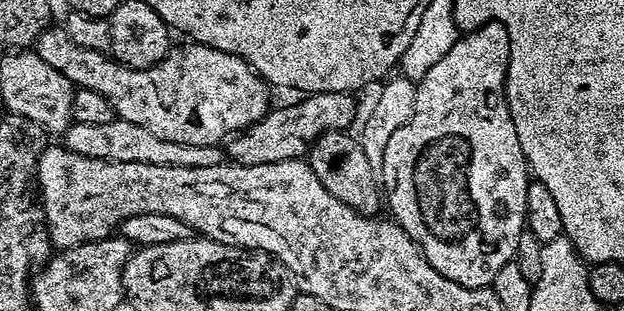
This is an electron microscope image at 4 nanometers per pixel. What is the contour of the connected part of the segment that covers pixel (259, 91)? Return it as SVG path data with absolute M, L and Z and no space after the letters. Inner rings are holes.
M48 27L46 32L39 35L33 45L34 55L53 66L53 70L57 70L76 89L87 88L105 98L118 119L133 126L143 126L145 130L149 130L149 134L157 134L157 138L162 140L188 144L197 150L203 150L210 144L222 145L228 138L252 128L269 111L267 103L271 96L267 93L267 81L233 54L225 54L204 44L187 42L184 43L184 48L172 47L167 57L151 68L125 68L118 60L108 58L102 52L77 46L67 38L62 27L55 27Z

